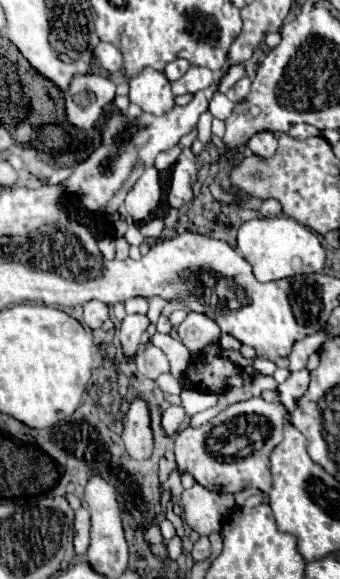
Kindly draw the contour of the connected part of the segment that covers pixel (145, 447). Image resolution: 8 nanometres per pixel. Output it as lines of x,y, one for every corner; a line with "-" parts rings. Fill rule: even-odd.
135,400
127,412
127,424
123,430
123,442
131,458
149,458
153,452
153,434
149,428
147,404

